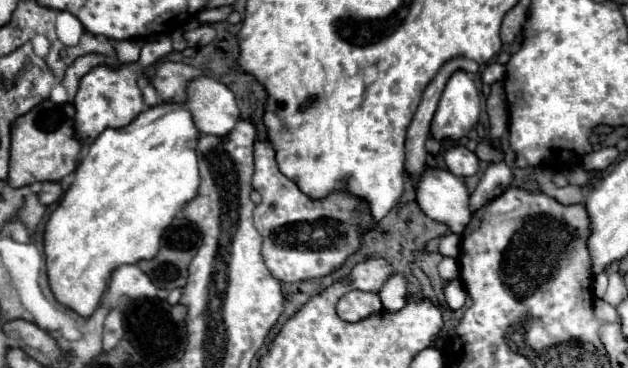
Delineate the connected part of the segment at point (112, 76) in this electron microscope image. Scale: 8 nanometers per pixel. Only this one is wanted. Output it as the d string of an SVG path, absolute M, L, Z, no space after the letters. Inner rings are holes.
M160 37L156 41L146 41L142 45L142 55L136 65L122 65L120 69L112 69L110 65L98 65L90 75L86 75L80 83L80 89L74 97L76 117L74 117L74 137L78 141L94 141L108 127L126 127L130 125L146 107L142 101L142 91L136 81L144 67L156 63L164 55L172 51L170 37Z

